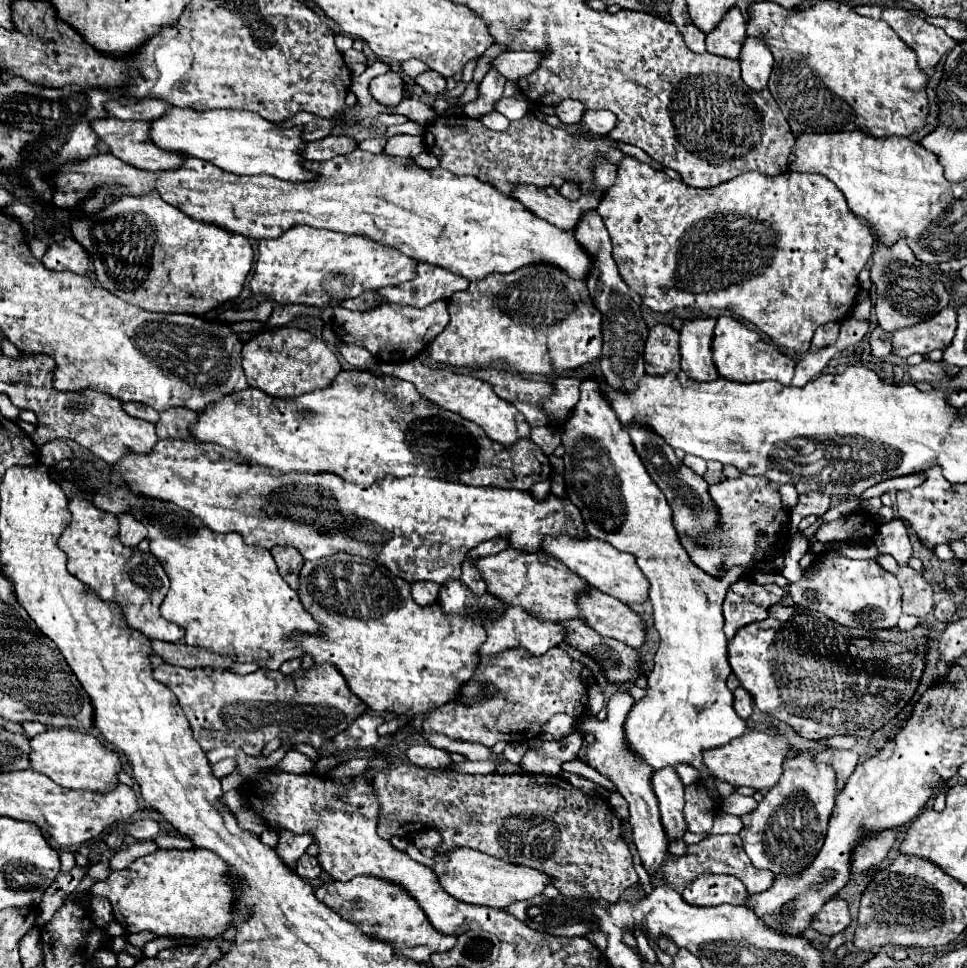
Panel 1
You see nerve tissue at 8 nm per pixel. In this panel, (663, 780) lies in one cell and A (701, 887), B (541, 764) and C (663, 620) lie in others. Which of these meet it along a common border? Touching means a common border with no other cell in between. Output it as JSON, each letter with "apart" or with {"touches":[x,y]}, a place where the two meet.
{"A":"apart","B":"apart","C":{"touches":[663,768]}}

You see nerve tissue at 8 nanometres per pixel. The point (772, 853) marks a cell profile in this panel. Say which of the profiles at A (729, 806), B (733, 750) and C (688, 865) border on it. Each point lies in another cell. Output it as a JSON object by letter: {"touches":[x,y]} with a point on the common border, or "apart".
{"A":{"touches":[751,811]},"B":{"touches":[779,777]},"C":{"touches":[751,861]}}

